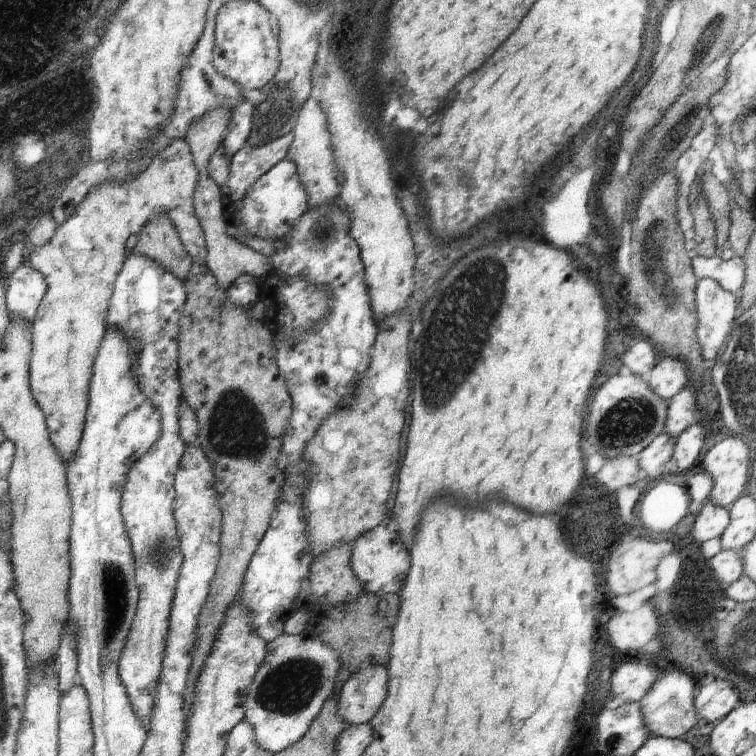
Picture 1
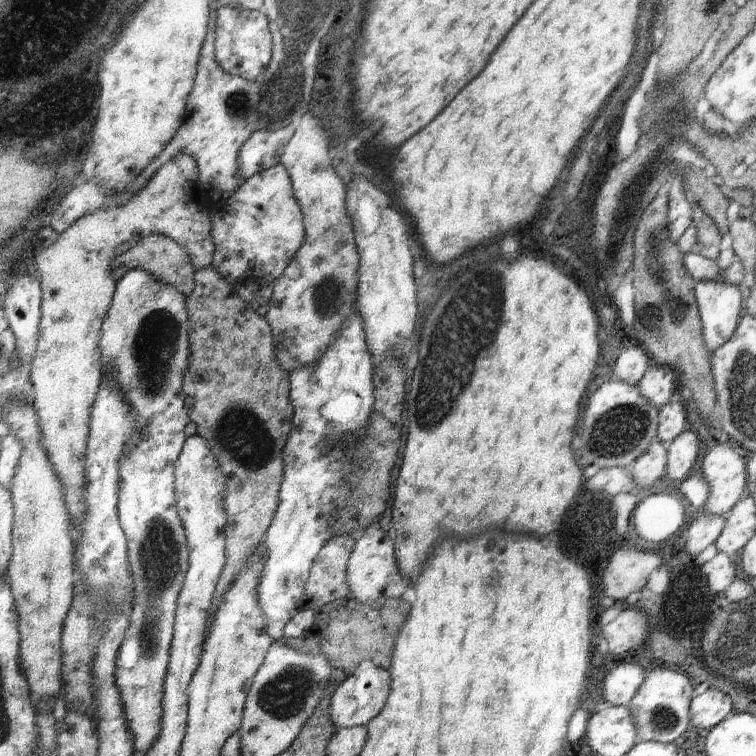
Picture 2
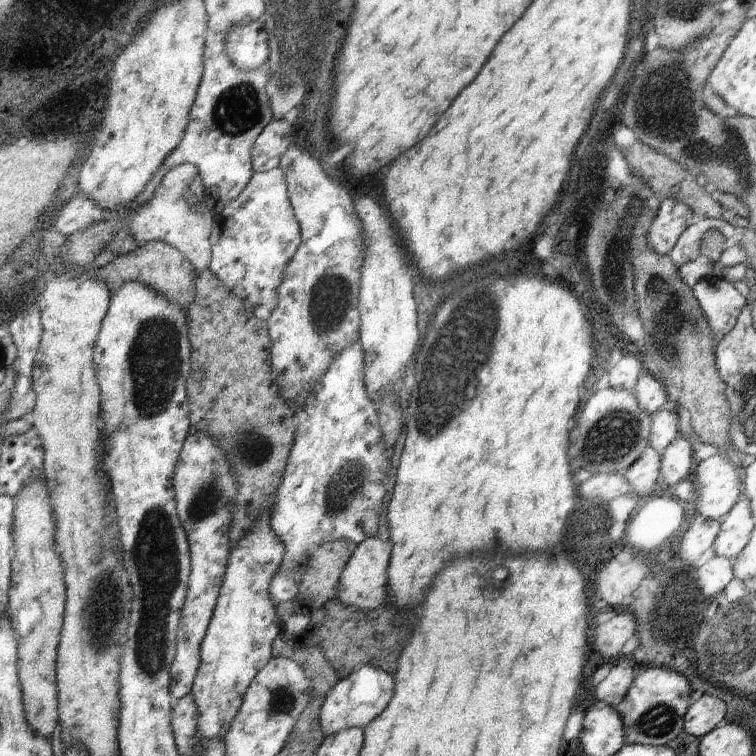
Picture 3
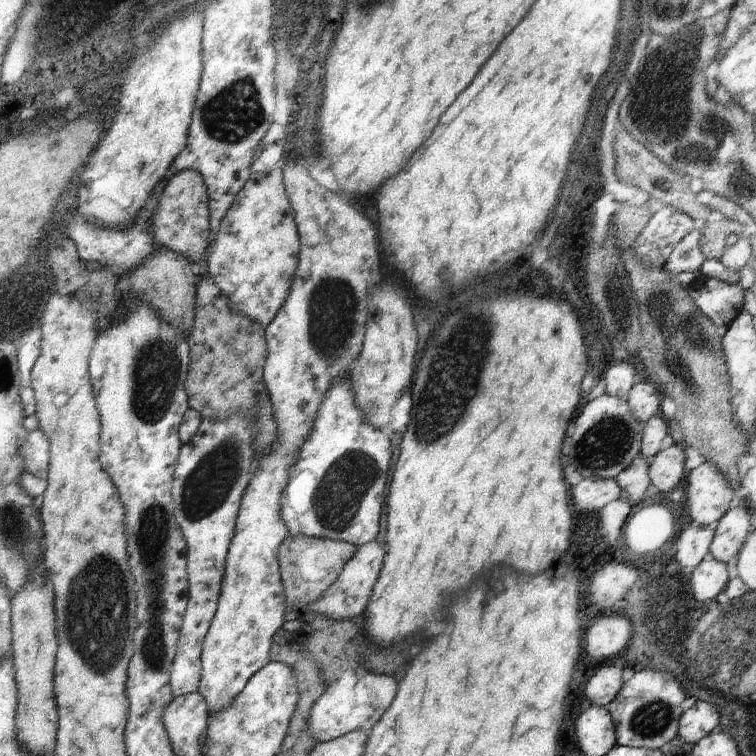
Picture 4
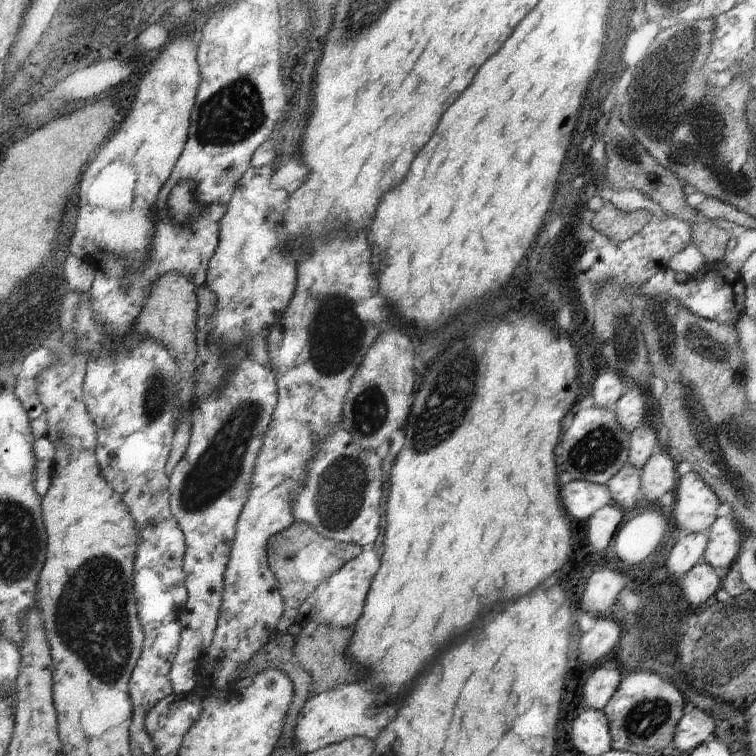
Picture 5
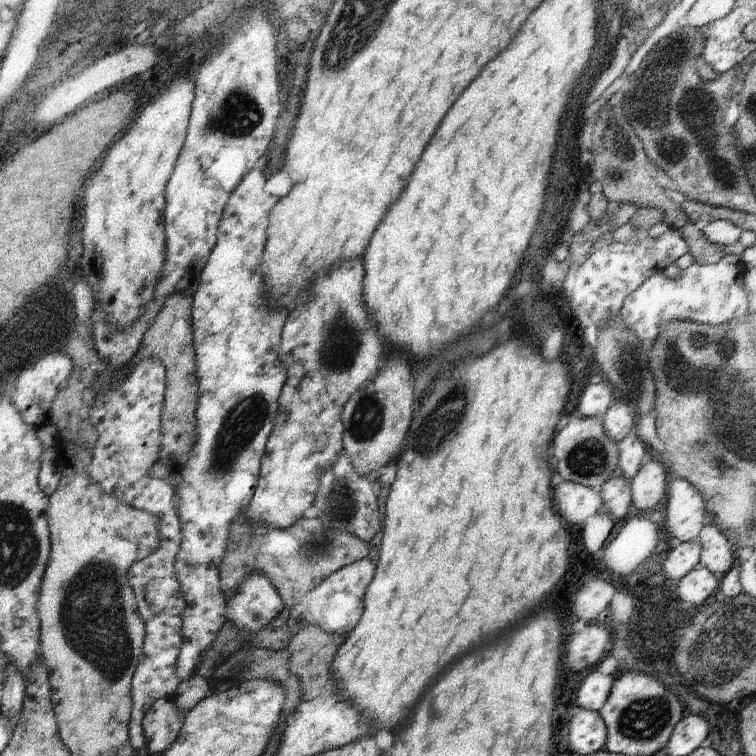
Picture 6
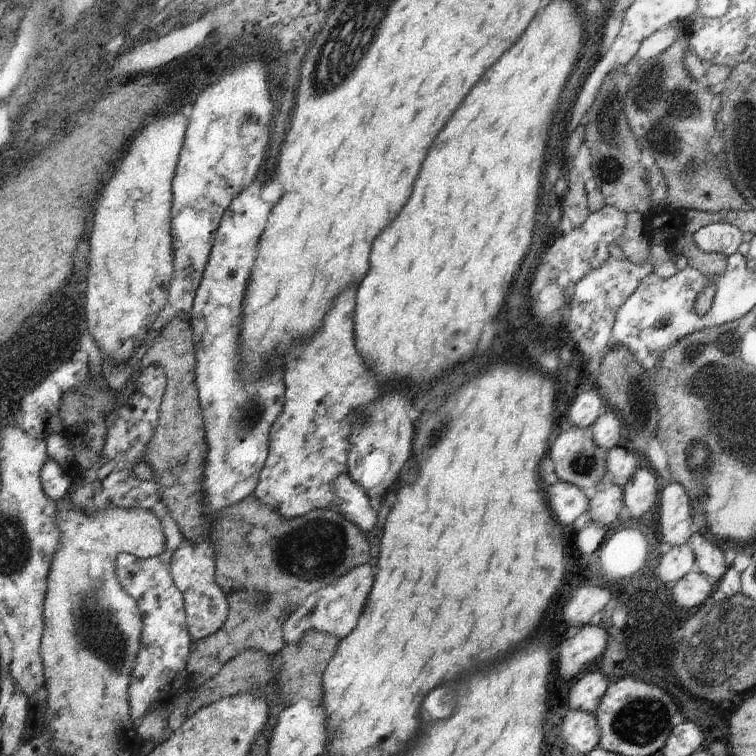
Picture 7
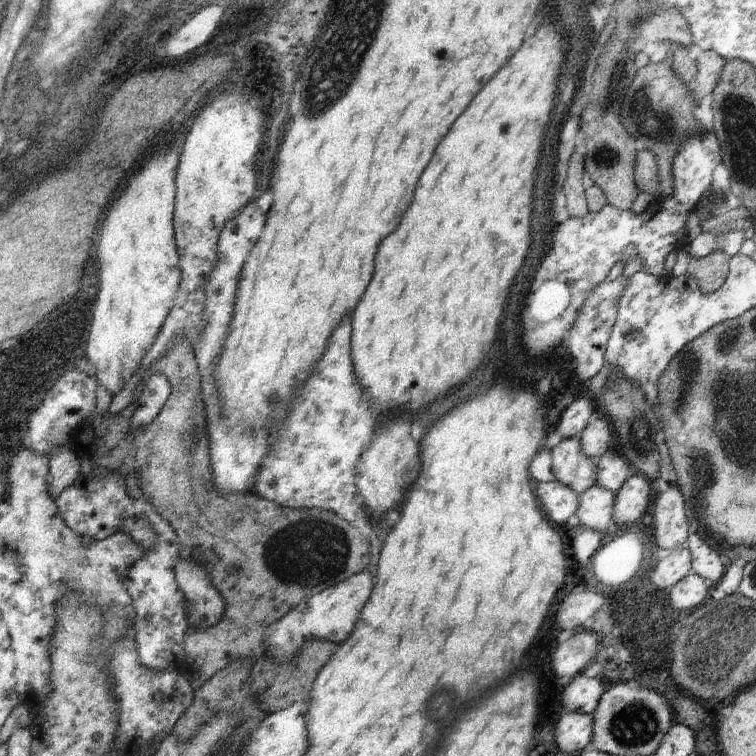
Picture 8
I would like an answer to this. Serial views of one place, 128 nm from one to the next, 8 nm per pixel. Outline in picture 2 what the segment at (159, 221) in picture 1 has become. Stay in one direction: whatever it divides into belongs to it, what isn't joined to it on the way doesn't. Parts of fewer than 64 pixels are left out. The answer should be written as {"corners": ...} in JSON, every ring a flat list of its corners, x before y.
{"corners":[[151,234,142,237,137,243,134,243,128,251,114,257,111,262,111,270,118,268,118,272,120,272,120,270,122,270,120,266,145,270,158,280,172,285,184,296,188,296,192,290,194,290,195,285,193,274,196,269,193,267,192,262,193,260,188,254,188,251,186,251,183,246,180,246,180,243,164,235]]}

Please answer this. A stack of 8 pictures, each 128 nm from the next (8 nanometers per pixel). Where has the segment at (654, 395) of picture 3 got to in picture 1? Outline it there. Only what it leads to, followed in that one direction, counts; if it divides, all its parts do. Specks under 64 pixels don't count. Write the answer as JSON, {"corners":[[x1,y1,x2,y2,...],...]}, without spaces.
{"corners":[[664,356,646,377,648,386,665,401,691,383,692,375,688,372,684,360]]}

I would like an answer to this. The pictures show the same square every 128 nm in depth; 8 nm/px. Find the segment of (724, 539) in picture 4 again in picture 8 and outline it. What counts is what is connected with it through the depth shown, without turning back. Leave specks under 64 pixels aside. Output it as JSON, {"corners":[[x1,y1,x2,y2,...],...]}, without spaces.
{"corners":[[690,532,685,542,685,548,690,551,692,574,701,576,710,584,720,582,727,567,720,560,720,553,699,535]]}

